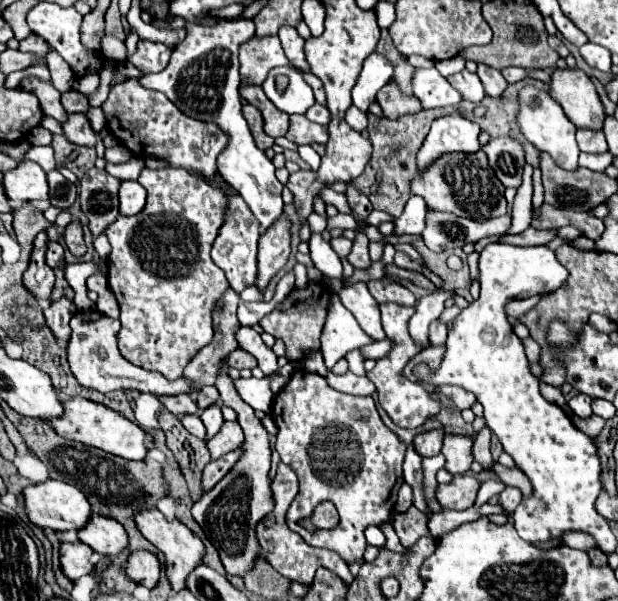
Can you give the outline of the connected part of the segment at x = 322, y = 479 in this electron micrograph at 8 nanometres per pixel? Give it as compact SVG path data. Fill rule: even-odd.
M298 368L278 392L270 414L278 426L276 450L280 460L288 464L300 480L300 492L286 514L288 526L310 546L338 552L346 564L362 560L366 550L364 528L370 524L380 526L388 520L396 504L394 490L398 494L398 488L404 484L402 462L406 444L384 426L372 396L338 392L324 376L306 372L304 368ZM322 500L334 502L340 522L328 528L326 534L308 534L308 530L300 526L300 520L310 516L314 506Z

